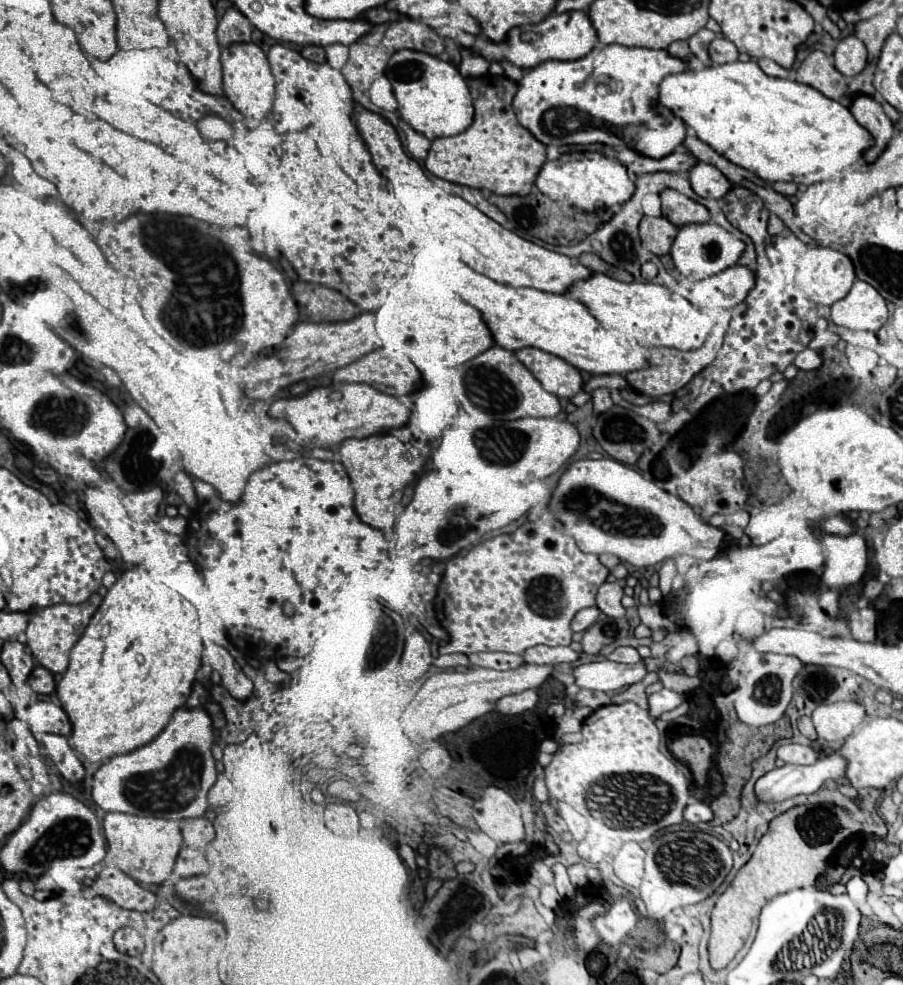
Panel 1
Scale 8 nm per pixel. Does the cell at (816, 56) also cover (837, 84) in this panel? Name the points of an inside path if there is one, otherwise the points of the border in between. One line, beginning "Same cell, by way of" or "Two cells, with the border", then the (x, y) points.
Same cell, by way of (824, 74)

